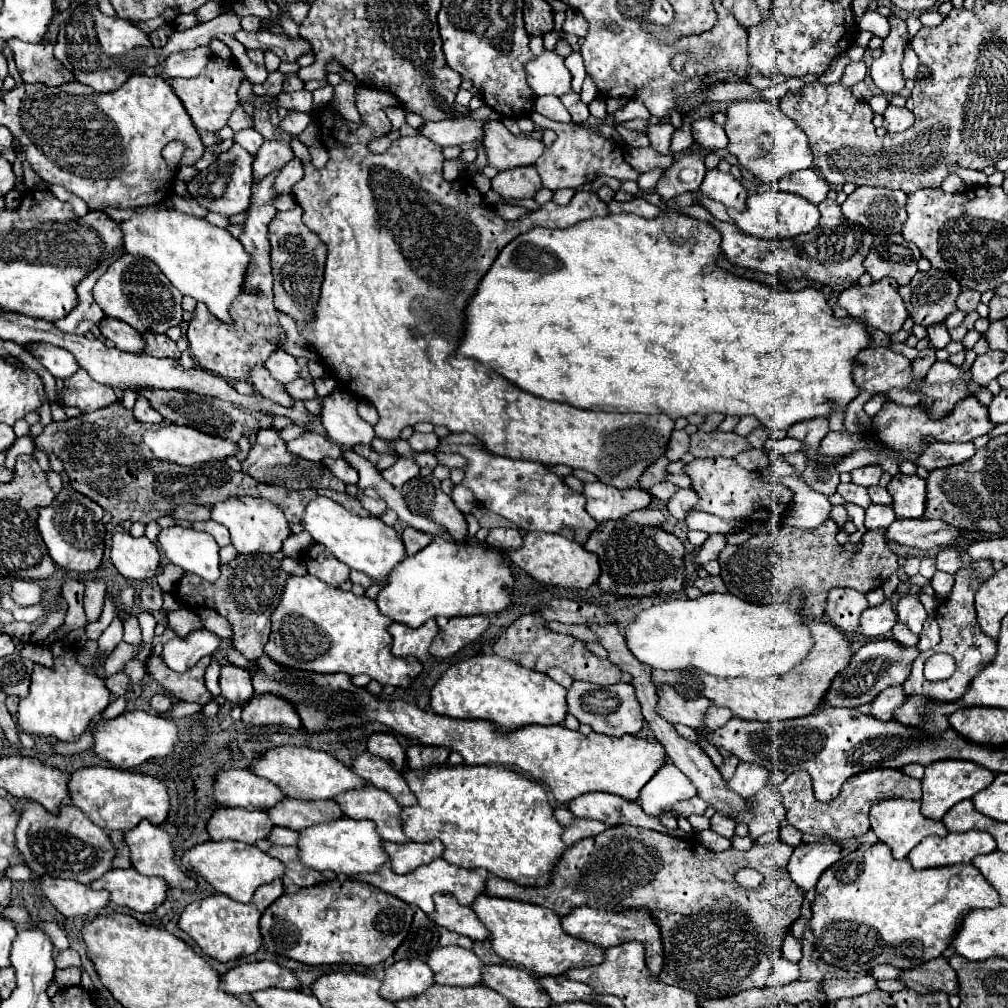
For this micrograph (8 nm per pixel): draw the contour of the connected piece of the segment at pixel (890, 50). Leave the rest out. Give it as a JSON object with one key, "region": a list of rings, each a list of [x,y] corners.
{"region":[[[890,22],[890,36],[884,40],[882,56],[870,66],[870,78],[884,94],[896,94],[904,88],[904,78],[900,72],[902,50],[906,48],[910,36],[905,22]]]}

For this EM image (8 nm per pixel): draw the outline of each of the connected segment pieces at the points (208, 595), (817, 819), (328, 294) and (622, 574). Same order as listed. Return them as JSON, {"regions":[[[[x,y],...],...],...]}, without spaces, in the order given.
{"regions":[[[[248,554],[248,556],[236,556],[232,562],[220,566],[220,578],[216,582],[206,582],[200,576],[184,574],[180,582],[174,588],[174,598],[190,610],[210,608],[222,614],[232,630],[234,630],[234,646],[236,650],[248,658],[256,660],[262,656],[262,648],[268,642],[270,636],[270,614],[278,606],[288,572],[280,568],[280,562],[274,556],[268,554]]],[[[880,768],[880,770],[866,770],[864,774],[856,774],[848,778],[840,790],[840,794],[830,802],[820,802],[814,798],[812,780],[808,772],[794,772],[790,774],[776,790],[782,794],[782,804],[786,808],[786,820],[804,834],[814,834],[818,838],[832,838],[836,842],[862,836],[870,830],[868,812],[870,806],[886,800],[886,798],[906,798],[906,800],[920,800],[922,788],[920,780],[904,776],[900,770]]],[[[358,86],[356,94],[356,108],[362,118],[360,124],[344,120],[334,108],[320,110],[318,122],[322,120],[320,132],[322,146],[328,152],[328,164],[312,174],[310,164],[304,164],[304,178],[292,188],[294,200],[304,210],[304,224],[328,246],[316,320],[312,330],[300,328],[302,338],[316,348],[340,382],[348,384],[352,392],[370,400],[378,408],[380,420],[374,426],[378,438],[394,440],[404,426],[430,422],[434,426],[446,426],[450,432],[470,432],[498,456],[542,464],[566,464],[570,468],[588,470],[600,482],[616,488],[636,486],[652,458],[666,452],[670,432],[674,430],[672,418],[664,414],[590,412],[542,400],[520,390],[495,371],[484,371],[478,360],[456,352],[466,320],[466,306],[500,250],[512,238],[536,226],[570,228],[588,218],[608,216],[606,204],[596,194],[578,190],[568,206],[546,202],[538,212],[530,212],[520,220],[508,222],[500,218],[490,204],[486,204],[472,180],[460,178],[446,182],[442,178],[442,148],[425,136],[403,136],[393,141],[382,154],[370,152],[370,140],[386,136],[392,130],[390,118],[384,110],[400,104],[390,92],[376,88]]],[[[626,518],[608,520],[598,524],[598,528],[586,540],[584,548],[598,556],[602,568],[598,584],[606,592],[620,596],[672,594],[682,588],[686,578],[682,542],[658,526],[640,526]]]]}

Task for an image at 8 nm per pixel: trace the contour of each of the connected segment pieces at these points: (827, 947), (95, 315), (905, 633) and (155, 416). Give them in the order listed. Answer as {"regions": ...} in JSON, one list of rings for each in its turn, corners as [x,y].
{"regions":[[[[876,842],[874,846],[850,852],[820,876],[810,906],[810,930],[814,934],[814,948],[820,952],[822,960],[836,968],[852,974],[870,974],[878,964],[892,964],[900,970],[908,970],[950,948],[950,942],[968,912],[976,908],[996,908],[998,904],[1000,896],[972,864],[916,870],[908,858],[896,860],[886,844]]],[[[112,260],[102,262],[98,270],[94,270],[92,274],[88,274],[88,276],[76,286],[76,292],[78,292],[78,304],[76,304],[76,308],[74,308],[68,316],[64,316],[64,318],[60,318],[60,320],[56,322],[56,326],[58,326],[62,332],[80,334],[80,336],[82,336],[82,334],[86,334],[92,326],[100,324],[100,320],[104,318],[104,312],[102,312],[100,306],[94,302],[94,298],[92,298],[92,288],[94,288],[96,280],[106,272],[106,268],[108,268],[110,262],[112,262]]],[[[900,622],[894,624],[892,632],[894,632],[894,638],[896,638],[902,646],[916,646],[918,640],[920,640],[916,634],[912,634],[912,632],[908,630],[908,626],[904,626],[904,624],[900,624]]],[[[138,398],[132,412],[134,412],[134,418],[138,422],[150,422],[150,424],[160,424],[162,422],[162,416],[156,410],[152,410],[152,406],[148,406],[148,400],[144,400],[144,398]]]]}

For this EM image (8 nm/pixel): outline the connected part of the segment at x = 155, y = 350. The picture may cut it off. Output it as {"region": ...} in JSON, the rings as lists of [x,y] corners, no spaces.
{"region":[[[144,332],[142,338],[146,342],[146,348],[144,348],[146,354],[158,356],[158,358],[180,358],[180,352],[176,348],[176,342],[170,340],[166,334]]]}

